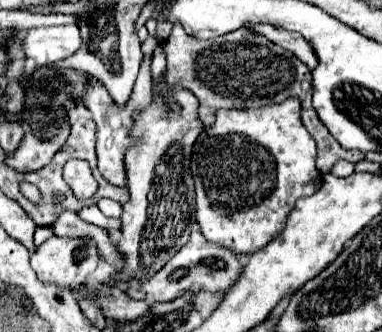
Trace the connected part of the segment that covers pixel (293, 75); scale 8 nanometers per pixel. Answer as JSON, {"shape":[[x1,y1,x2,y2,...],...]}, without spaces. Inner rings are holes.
{"shape":[[181,25,173,27,169,39,163,43,167,55,167,81,169,85,183,85,199,99,199,119,205,127,211,125,215,113,223,107,229,109,257,109,273,103,281,103,287,97,297,97,301,101,301,117,309,119,309,133,317,143,317,169,319,173,329,173,333,163,341,157,349,163,359,163,365,159,361,151,347,151,333,139,333,135,321,125,313,105,311,105,311,71,293,53,281,49,269,39,253,31,233,31,231,35,221,35,209,41,197,41,189,37]]}

